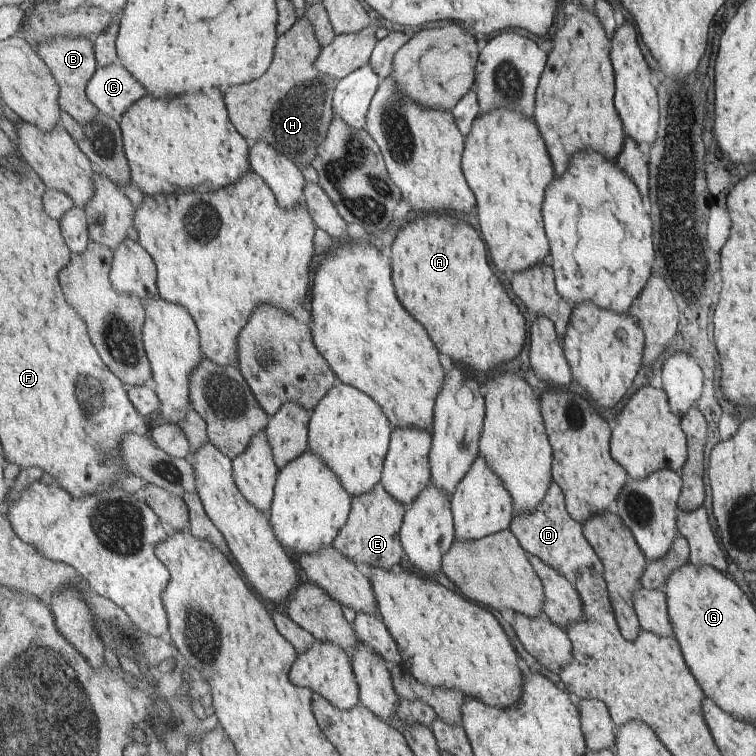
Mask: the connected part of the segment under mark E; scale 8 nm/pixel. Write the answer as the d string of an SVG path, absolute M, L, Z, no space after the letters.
M382 482L377 483L372 491L355 495L352 499L352 511L348 523L341 527L333 545L355 562L363 562L370 568L390 569L399 565L404 551L402 528L408 506L398 501Z

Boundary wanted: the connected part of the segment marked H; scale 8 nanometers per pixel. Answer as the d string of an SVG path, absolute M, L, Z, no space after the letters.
M307 16L299 19L289 32L279 36L276 56L269 70L253 82L239 86L223 88L226 105L235 128L254 144L260 140L269 141L276 149L290 156L297 164L311 163L320 144L328 135L335 115L334 96L339 80L333 75L321 72L316 67L323 46L316 35L314 24Z

